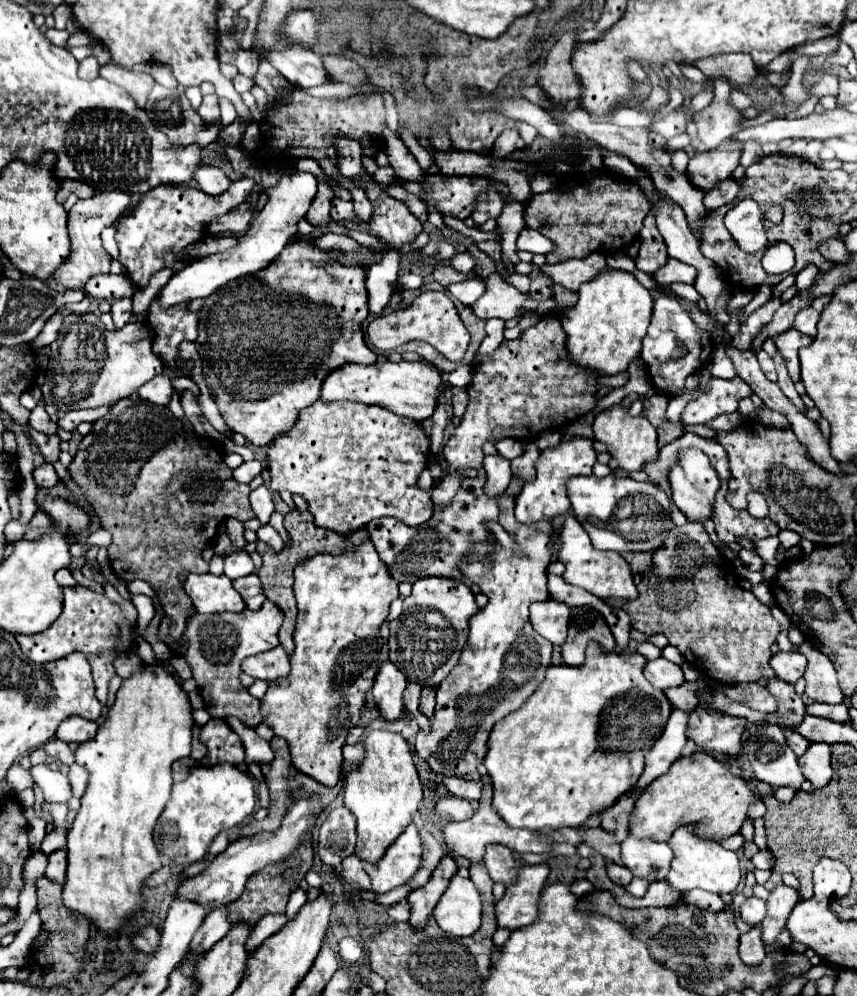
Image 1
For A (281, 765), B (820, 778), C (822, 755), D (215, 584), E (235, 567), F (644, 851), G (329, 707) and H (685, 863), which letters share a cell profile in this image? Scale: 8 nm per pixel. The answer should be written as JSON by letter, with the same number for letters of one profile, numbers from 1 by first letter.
{"A":1,"B":2,"C":2,"D":3,"E":4,"F":5,"G":6,"H":7}

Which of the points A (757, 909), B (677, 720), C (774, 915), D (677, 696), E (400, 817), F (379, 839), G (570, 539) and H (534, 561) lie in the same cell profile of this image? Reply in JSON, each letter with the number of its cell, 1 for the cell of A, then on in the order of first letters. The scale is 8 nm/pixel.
{"A":1,"B":2,"C":3,"D":4,"E":5,"F":5,"G":6,"H":7}

